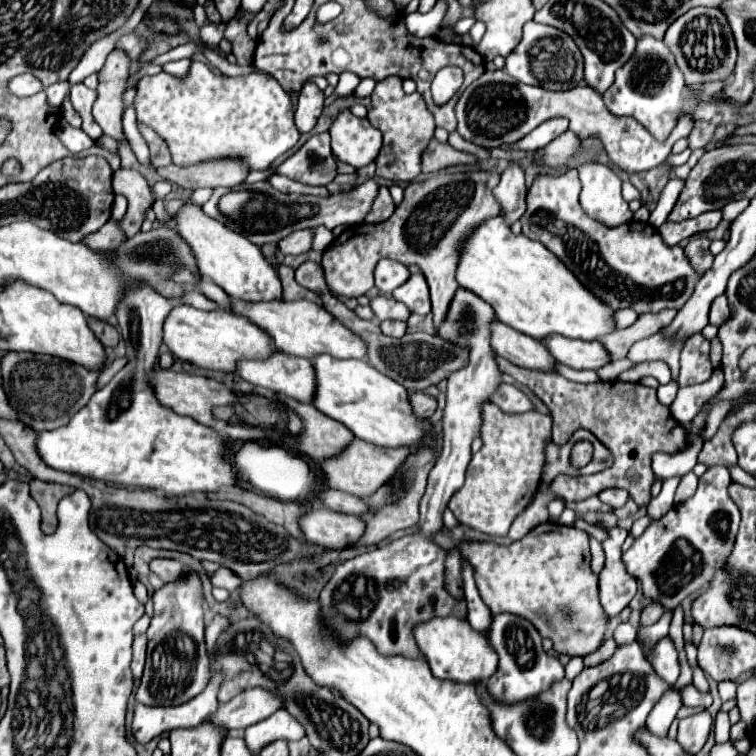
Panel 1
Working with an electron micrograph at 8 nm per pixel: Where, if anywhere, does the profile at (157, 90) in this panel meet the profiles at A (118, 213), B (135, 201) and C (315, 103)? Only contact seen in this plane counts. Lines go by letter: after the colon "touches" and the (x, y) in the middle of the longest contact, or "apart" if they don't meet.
A: apart
B: apart
C: touches (295, 123)

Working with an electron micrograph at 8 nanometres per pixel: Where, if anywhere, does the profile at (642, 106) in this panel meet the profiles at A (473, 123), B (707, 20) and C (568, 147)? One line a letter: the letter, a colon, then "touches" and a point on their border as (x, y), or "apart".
A: touches (642, 123)
B: touches (675, 60)
C: apart

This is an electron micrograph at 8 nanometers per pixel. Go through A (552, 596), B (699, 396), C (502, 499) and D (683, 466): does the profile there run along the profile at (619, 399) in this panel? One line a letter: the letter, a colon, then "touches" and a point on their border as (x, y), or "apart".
A: touches (530, 530)
B: touches (673, 415)
C: touches (521, 512)
D: touches (668, 452)

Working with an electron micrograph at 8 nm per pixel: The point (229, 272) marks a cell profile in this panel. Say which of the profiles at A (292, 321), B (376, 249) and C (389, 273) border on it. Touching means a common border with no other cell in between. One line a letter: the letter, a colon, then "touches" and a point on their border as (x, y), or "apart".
A: touches (256, 301)
B: apart
C: apart

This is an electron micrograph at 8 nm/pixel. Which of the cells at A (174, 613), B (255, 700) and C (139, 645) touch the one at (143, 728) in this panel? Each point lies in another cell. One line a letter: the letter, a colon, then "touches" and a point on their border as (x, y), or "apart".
A: touches (175, 705)
B: touches (214, 711)
C: apart

